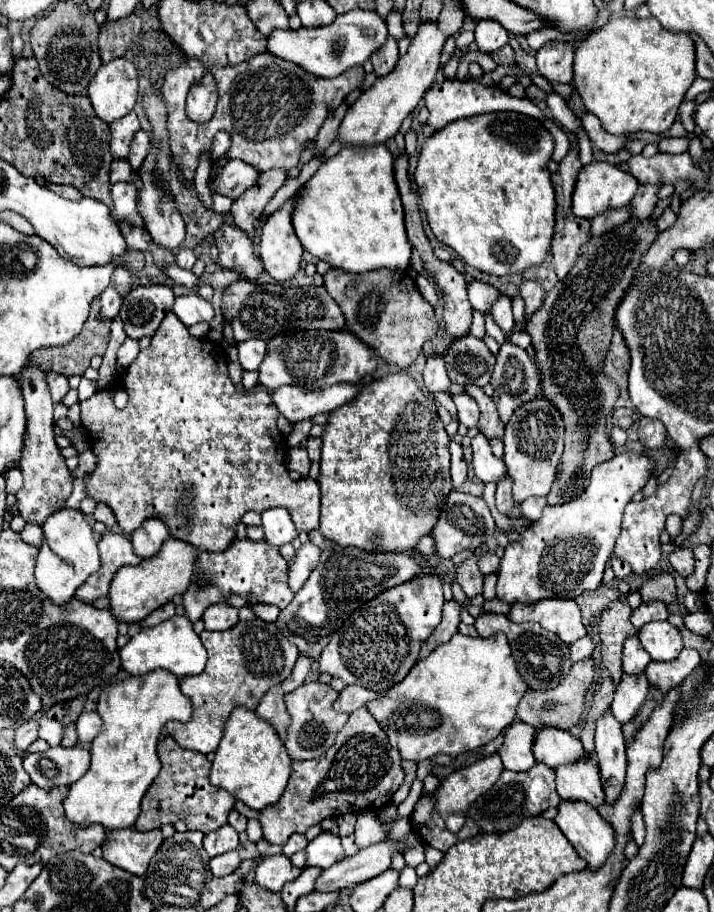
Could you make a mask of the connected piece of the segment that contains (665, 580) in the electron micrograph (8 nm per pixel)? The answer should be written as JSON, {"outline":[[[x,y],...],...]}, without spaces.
{"outline":[[[659,573],[659,575],[653,575],[649,581],[645,581],[641,587],[639,587],[639,593],[643,597],[645,603],[653,601],[653,599],[661,599],[669,605],[669,601],[675,599],[675,581],[669,573]]]}

